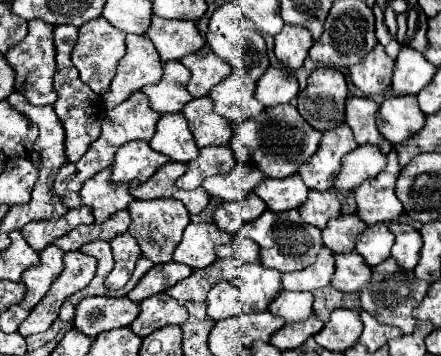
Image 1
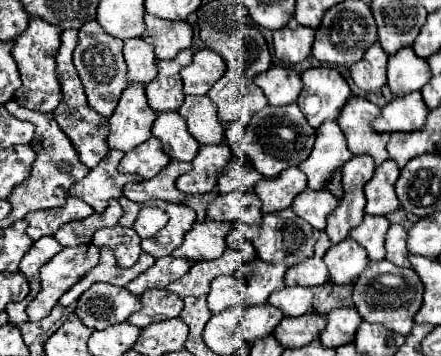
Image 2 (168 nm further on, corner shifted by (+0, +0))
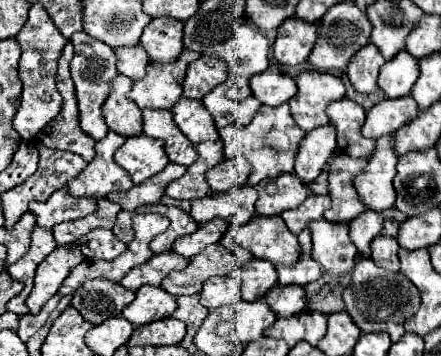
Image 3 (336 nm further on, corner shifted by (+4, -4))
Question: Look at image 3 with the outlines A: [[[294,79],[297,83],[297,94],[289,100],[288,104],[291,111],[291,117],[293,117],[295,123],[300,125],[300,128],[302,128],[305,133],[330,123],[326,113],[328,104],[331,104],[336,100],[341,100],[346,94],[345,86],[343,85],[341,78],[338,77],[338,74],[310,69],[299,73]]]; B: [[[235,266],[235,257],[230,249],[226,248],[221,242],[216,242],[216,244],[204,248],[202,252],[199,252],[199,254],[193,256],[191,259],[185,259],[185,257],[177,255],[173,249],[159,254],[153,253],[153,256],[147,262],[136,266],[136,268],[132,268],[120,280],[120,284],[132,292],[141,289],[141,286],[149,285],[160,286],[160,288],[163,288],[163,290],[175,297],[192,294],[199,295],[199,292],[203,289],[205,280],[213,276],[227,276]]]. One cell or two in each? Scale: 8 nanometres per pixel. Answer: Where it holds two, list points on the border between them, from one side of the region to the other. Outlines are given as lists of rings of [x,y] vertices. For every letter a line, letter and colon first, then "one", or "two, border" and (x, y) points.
A: one
B: two, border (188, 259), (184, 268), (171, 271), (160, 282), (160, 285)

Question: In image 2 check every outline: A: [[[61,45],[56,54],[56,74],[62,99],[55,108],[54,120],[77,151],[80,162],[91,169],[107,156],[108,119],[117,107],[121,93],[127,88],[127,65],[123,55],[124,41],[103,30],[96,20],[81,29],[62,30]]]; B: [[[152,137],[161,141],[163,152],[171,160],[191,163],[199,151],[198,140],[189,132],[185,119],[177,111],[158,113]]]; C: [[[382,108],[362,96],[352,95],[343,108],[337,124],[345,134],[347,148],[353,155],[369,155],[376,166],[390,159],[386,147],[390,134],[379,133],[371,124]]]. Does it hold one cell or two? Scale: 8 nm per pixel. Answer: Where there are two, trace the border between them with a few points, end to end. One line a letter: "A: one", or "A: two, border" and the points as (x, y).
A: two, border (78, 29), (77, 42), (71, 54), (74, 68), (78, 73), (88, 104), (107, 119)
B: one
C: one

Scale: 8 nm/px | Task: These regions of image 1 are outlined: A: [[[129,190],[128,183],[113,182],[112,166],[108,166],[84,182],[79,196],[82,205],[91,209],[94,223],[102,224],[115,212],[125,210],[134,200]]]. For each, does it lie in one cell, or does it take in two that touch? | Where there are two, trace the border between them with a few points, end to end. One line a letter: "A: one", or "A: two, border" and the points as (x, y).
A: one

